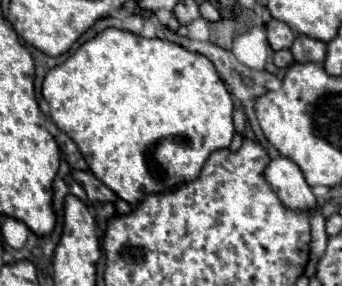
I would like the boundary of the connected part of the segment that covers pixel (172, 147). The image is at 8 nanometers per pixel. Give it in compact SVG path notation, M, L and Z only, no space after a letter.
M106 28L104 32L100 32L98 36L94 36L92 40L84 42L64 64L52 68L42 84L42 96L50 106L50 118L52 122L64 130L78 146L78 150L82 152L84 160L88 162L90 170L94 172L94 176L98 176L98 180L102 180L118 198L126 200L128 204L140 202L144 198L144 194L150 192L166 192L170 188L174 188L176 184L182 182L192 182L200 176L200 170L204 166L204 162L208 160L208 156L214 150L220 148L228 148L234 136L234 124L232 124L232 112L234 112L234 102L230 98L230 92L226 90L224 82L220 80L216 68L212 66L212 62L202 56L202 54L194 54L188 52L186 48L172 44L172 42L164 42L160 38L142 38L136 36L128 30L118 30L118 28Z

